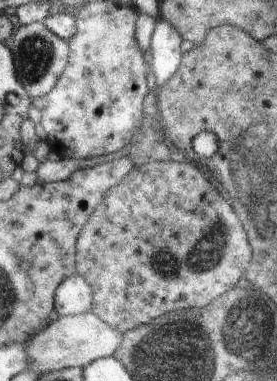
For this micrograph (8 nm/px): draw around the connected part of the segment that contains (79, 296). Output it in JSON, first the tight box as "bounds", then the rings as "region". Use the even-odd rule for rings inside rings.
{"bounds":[55,275,92,316],"region":[[[74,275],[65,279],[55,291],[55,311],[59,316],[77,316],[89,311],[92,303],[91,287],[83,278]]]}

